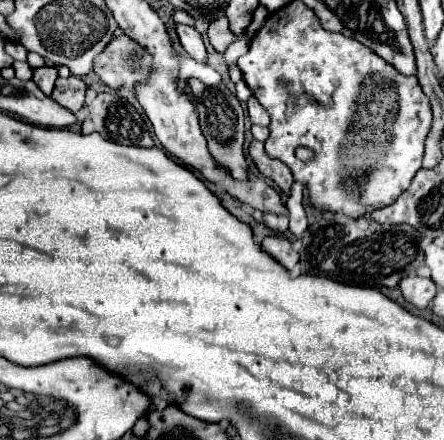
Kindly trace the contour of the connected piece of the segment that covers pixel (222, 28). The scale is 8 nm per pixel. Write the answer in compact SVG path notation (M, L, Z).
M217 17L215 21L211 21L211 23L209 23L207 37L209 37L211 45L213 45L219 53L225 53L227 45L231 45L231 43L237 39L237 37L229 31L227 17Z

